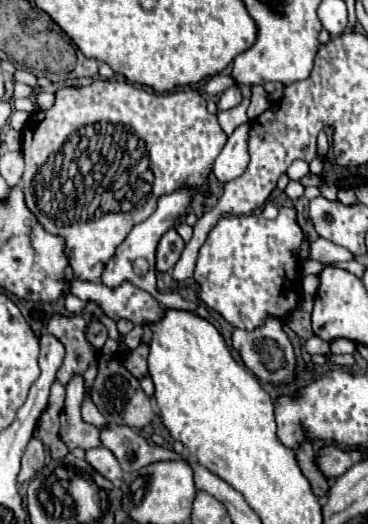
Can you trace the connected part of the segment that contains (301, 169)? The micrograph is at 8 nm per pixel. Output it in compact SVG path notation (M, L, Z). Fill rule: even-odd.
M295 160L295 162L289 166L289 170L287 170L289 180L301 180L301 178L307 176L307 174L309 174L309 164L303 162L303 160Z

